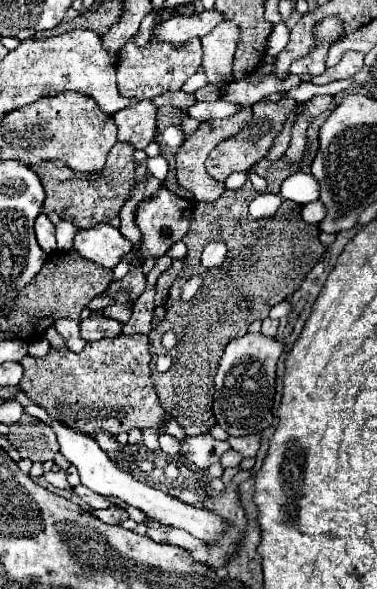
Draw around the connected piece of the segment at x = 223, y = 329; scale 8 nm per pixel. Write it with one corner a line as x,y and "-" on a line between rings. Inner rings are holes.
245,181
241,189
227,189
217,201
195,205
191,229
183,237
183,243
187,245
187,263
169,289
165,319
149,333
155,353
173,357
173,365
165,373
155,369
155,359
151,361
157,395
163,409
181,423
187,435
207,433
215,425
211,413
213,377
225,345
231,339
245,335
255,319
265,319
273,305
289,299
325,251
319,241
319,225
307,225
301,219
303,205
285,201
273,217
253,219
249,215
249,203
255,195
259,193
251,187
251,181
-
211,241
223,241
229,253
219,267
207,269
201,265
201,251
-
191,275
199,275
203,285
189,303
183,303
181,287
-
241,299
251,299
251,307
243,311
239,307
-
167,331
175,331
177,335
177,345
173,349
165,349
161,343

